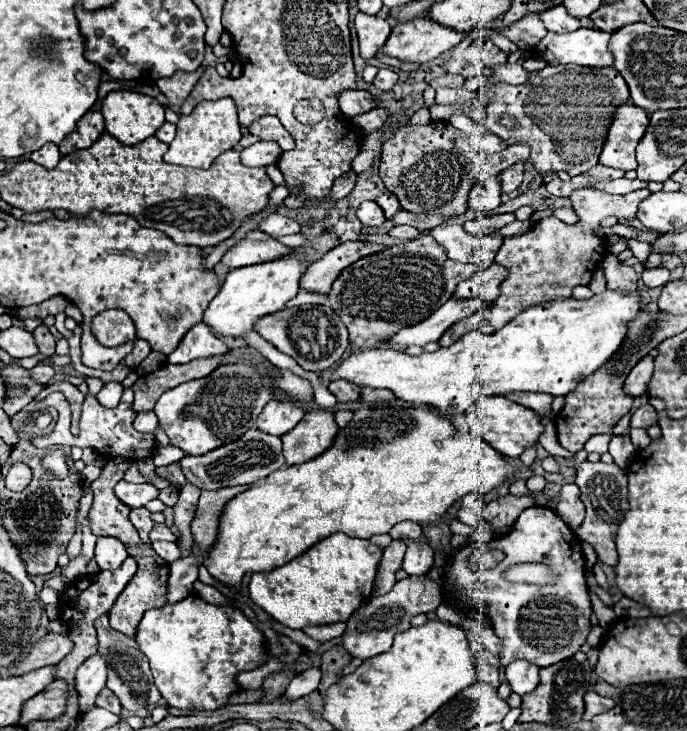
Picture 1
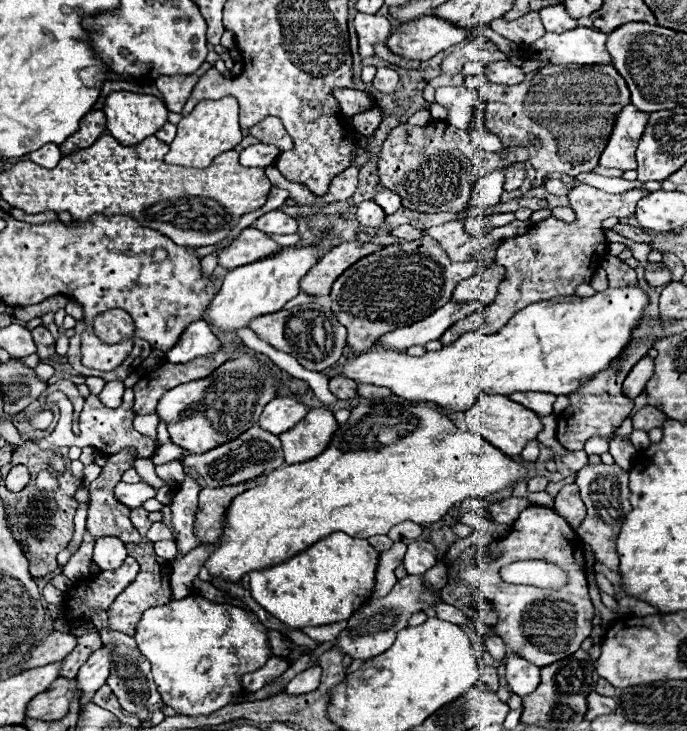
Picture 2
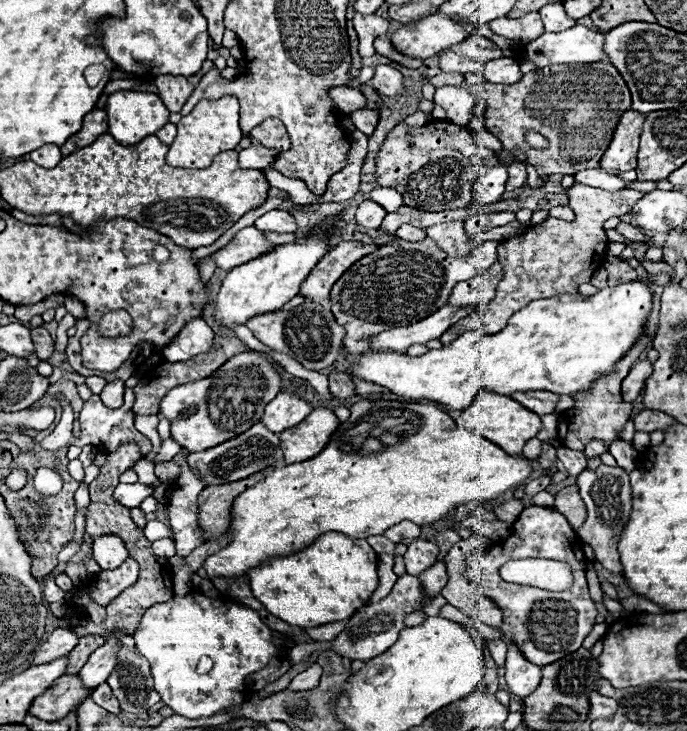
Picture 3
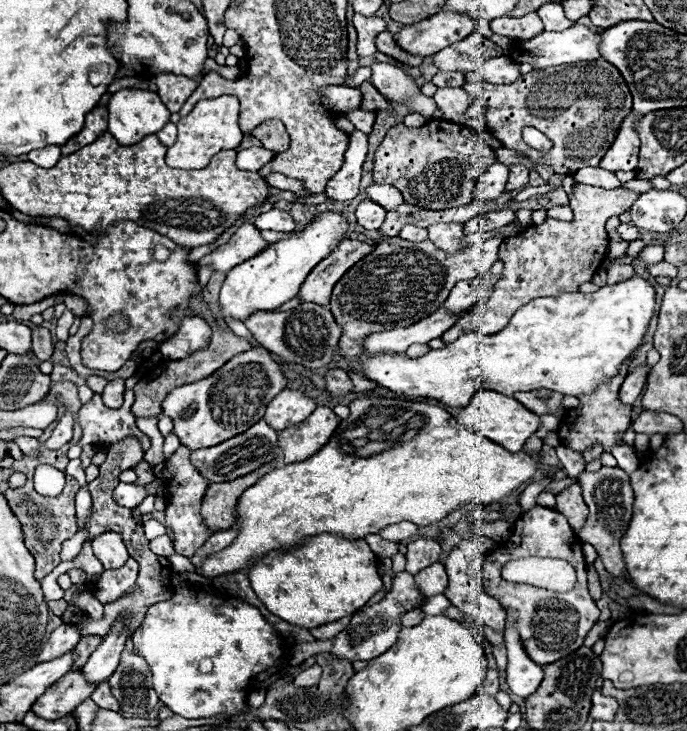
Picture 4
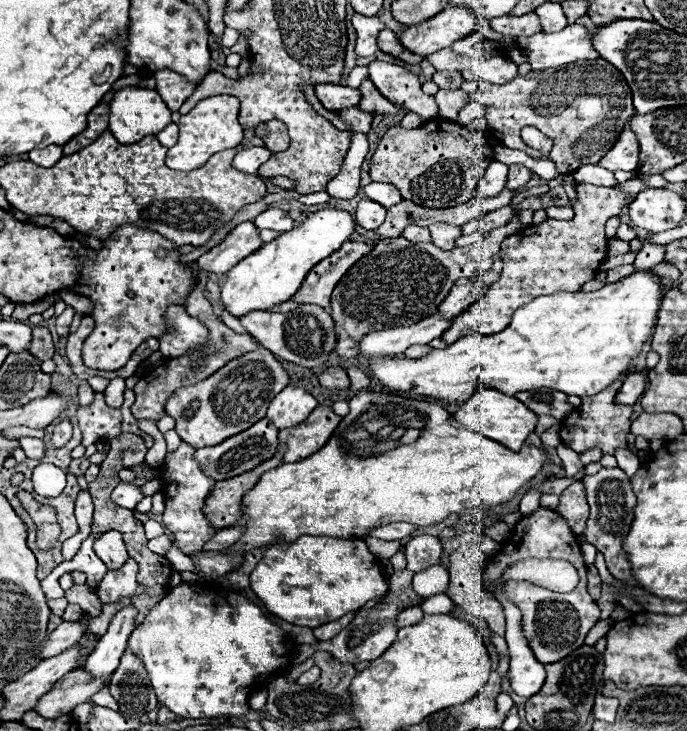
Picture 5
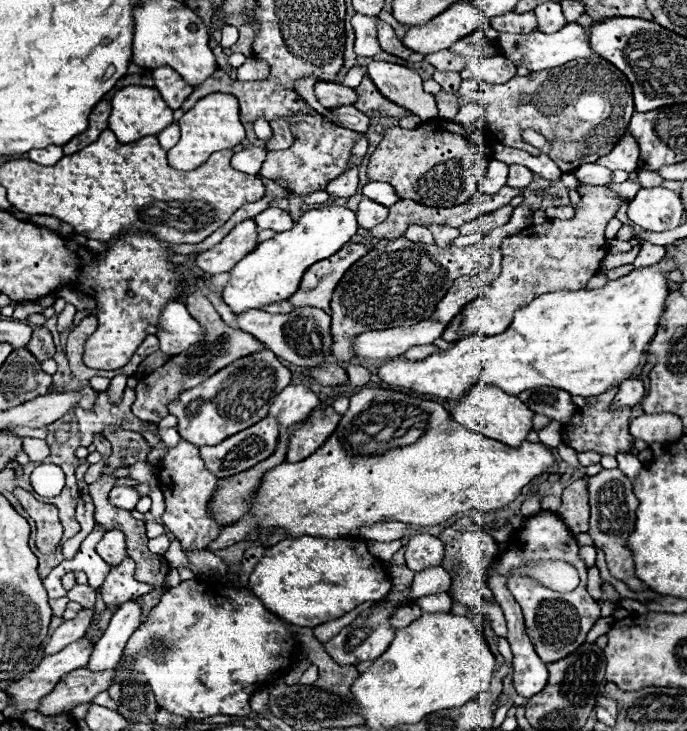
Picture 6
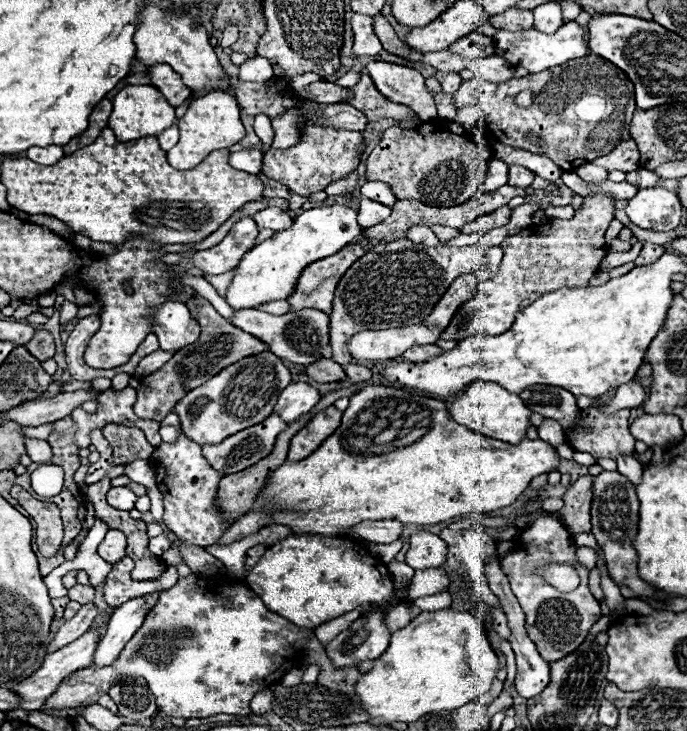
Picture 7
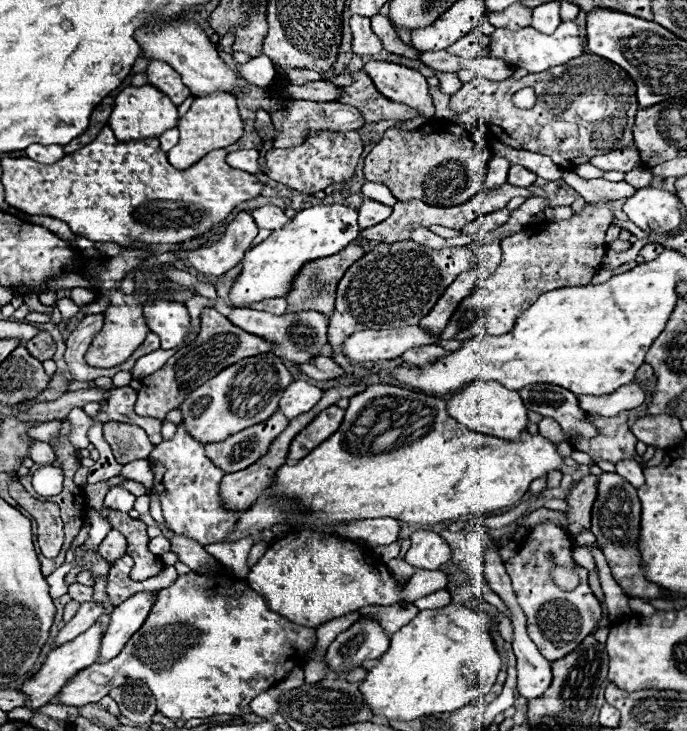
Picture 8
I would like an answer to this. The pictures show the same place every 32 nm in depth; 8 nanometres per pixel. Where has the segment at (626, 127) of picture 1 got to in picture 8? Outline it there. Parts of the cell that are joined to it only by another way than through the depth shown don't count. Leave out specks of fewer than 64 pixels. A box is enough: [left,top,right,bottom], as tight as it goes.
[588,148,638,172]

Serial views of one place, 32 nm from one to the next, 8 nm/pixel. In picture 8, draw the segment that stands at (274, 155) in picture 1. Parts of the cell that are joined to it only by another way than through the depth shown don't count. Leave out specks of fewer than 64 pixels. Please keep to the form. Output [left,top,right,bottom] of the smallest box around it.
[226,148,260,174]

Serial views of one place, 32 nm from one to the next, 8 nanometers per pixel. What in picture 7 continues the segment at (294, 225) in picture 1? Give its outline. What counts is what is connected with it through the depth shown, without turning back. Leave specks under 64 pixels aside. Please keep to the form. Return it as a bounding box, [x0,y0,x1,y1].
[252,206,292,230]

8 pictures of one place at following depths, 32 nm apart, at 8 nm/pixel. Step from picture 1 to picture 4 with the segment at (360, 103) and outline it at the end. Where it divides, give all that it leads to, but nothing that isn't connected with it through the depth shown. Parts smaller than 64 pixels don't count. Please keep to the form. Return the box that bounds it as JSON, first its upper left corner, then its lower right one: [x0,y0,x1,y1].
[320,86,360,112]

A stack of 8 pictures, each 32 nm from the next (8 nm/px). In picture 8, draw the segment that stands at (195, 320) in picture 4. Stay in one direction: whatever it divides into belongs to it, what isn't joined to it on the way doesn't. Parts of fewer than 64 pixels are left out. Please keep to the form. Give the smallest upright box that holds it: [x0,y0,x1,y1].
[144,300,190,350]

